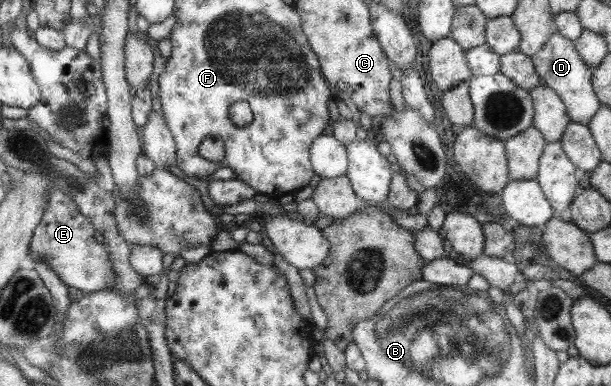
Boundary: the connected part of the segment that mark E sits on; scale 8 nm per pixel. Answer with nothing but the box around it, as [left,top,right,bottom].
[31,190,113,294]

